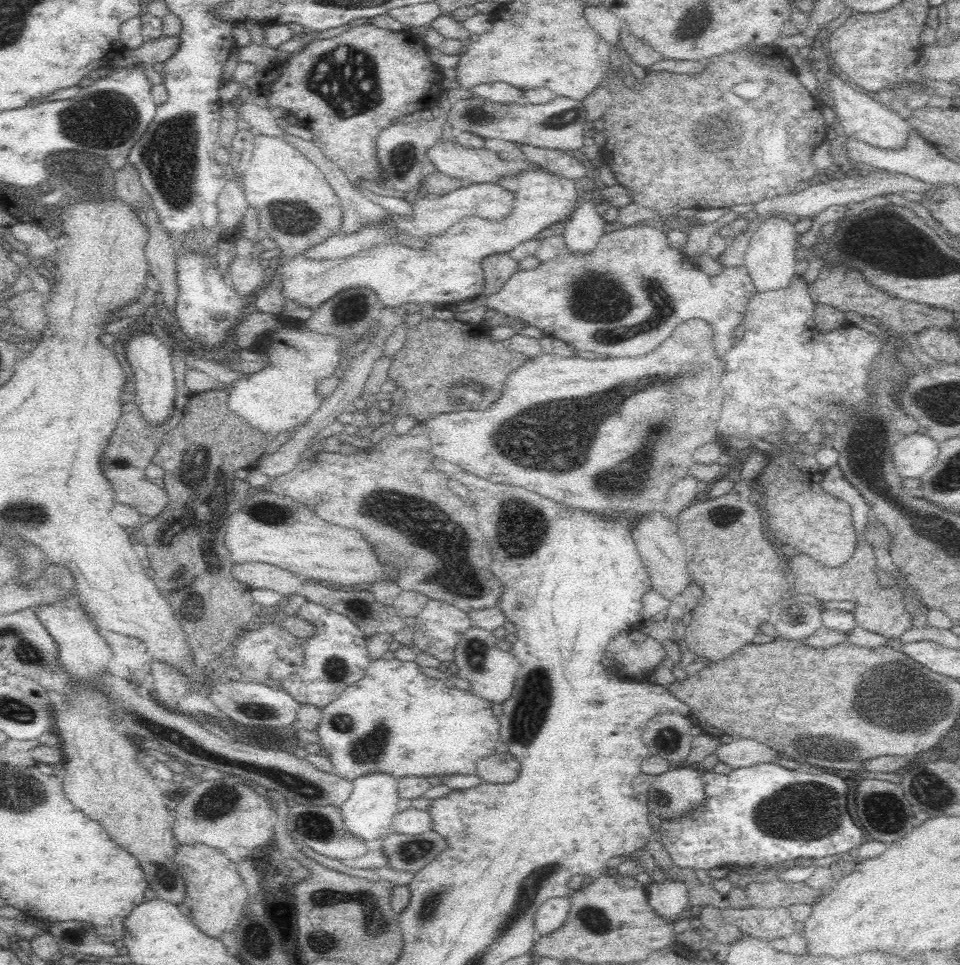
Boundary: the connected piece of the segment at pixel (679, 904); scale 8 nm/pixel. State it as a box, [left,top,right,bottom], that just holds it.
[645,882,689,920]

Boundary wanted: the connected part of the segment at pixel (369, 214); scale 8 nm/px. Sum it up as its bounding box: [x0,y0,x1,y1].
[282,132,390,234]

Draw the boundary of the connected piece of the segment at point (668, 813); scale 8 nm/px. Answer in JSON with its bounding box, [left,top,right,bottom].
[644,766,704,820]

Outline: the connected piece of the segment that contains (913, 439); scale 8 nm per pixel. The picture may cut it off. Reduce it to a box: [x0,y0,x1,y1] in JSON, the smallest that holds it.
[893,433,940,478]

